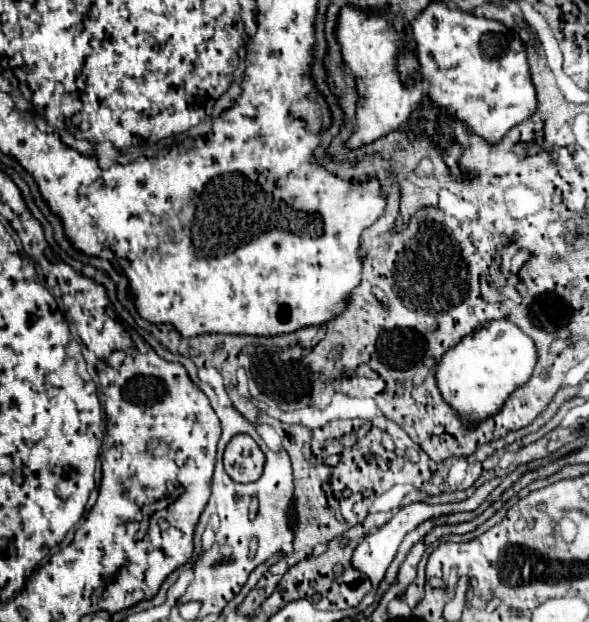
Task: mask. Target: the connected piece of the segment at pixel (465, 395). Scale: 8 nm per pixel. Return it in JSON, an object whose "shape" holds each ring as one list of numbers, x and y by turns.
{"shape":[[504,319,488,321,442,357,436,369,436,381,444,401,466,419,466,425,478,425,502,411,510,393,532,377,534,365,536,345,526,333]]}

